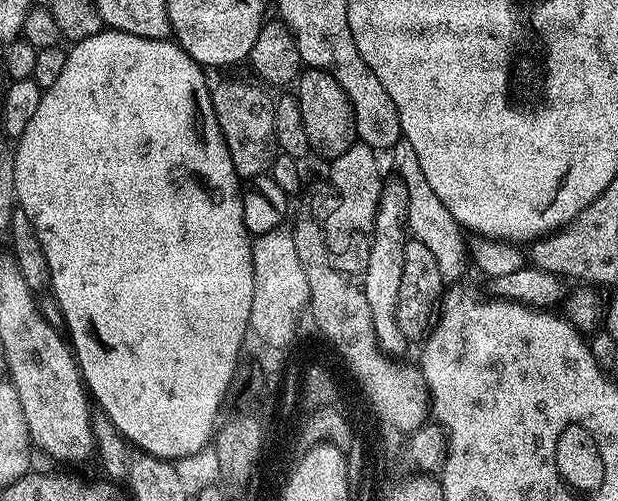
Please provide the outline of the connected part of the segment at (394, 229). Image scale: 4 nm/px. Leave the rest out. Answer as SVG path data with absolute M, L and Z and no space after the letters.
M397 179L382 182L382 194L376 213L374 231L370 237L370 254L364 277L364 295L369 300L370 328L377 348L391 358L398 359L408 345L408 338L400 329L398 304L400 303L400 278L404 275L404 247L408 240L406 212L408 187Z

